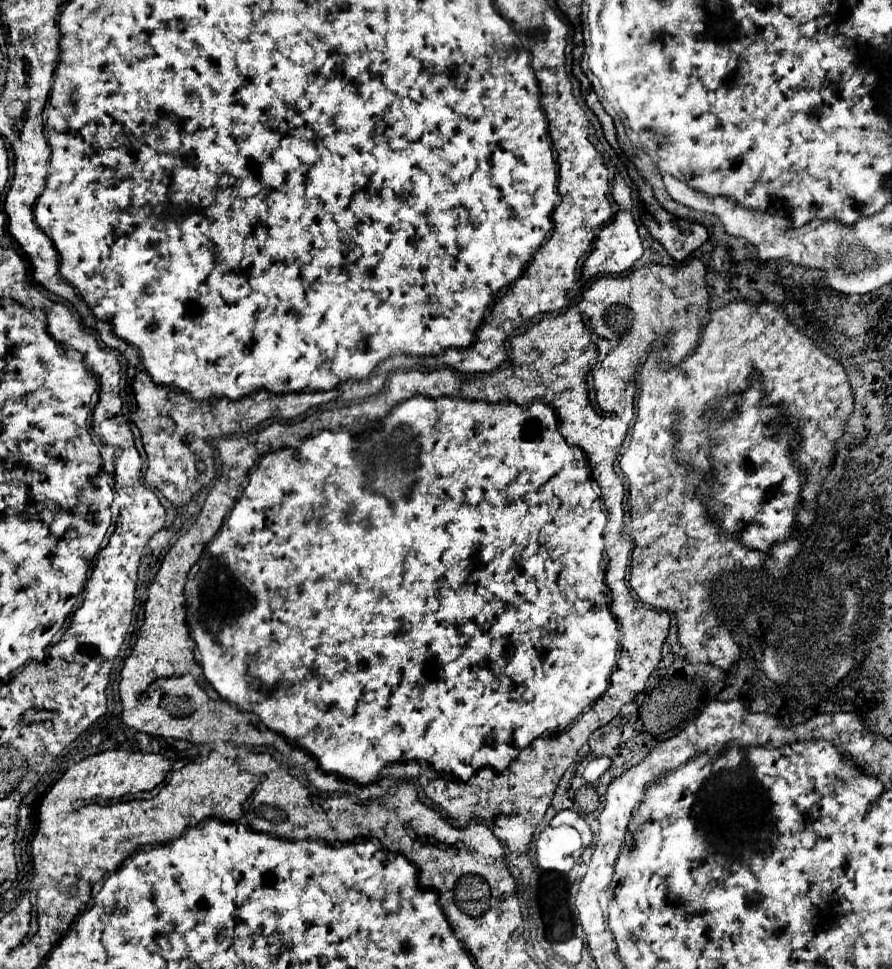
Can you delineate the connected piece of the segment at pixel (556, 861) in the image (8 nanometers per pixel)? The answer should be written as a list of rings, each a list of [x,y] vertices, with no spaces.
[[[568,825],[546,827],[536,841],[536,867],[542,871],[568,873],[574,867],[574,853],[582,847],[580,835]]]

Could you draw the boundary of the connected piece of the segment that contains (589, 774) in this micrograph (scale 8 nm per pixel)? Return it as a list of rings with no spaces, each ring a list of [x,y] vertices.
[[[596,757],[596,759],[590,761],[588,767],[584,769],[582,779],[584,779],[586,783],[594,783],[594,781],[596,781],[608,767],[610,767],[610,761],[608,761],[606,757]]]

